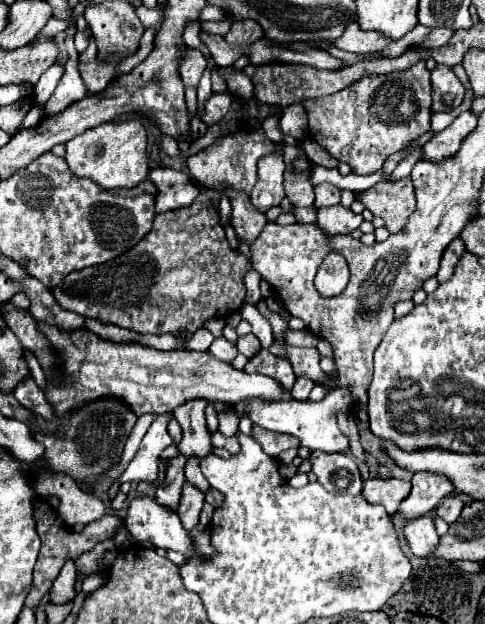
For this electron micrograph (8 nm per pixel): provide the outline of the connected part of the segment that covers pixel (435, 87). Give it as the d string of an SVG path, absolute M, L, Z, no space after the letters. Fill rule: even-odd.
M446 65L432 69L432 111L454 111L464 99L464 87Z

